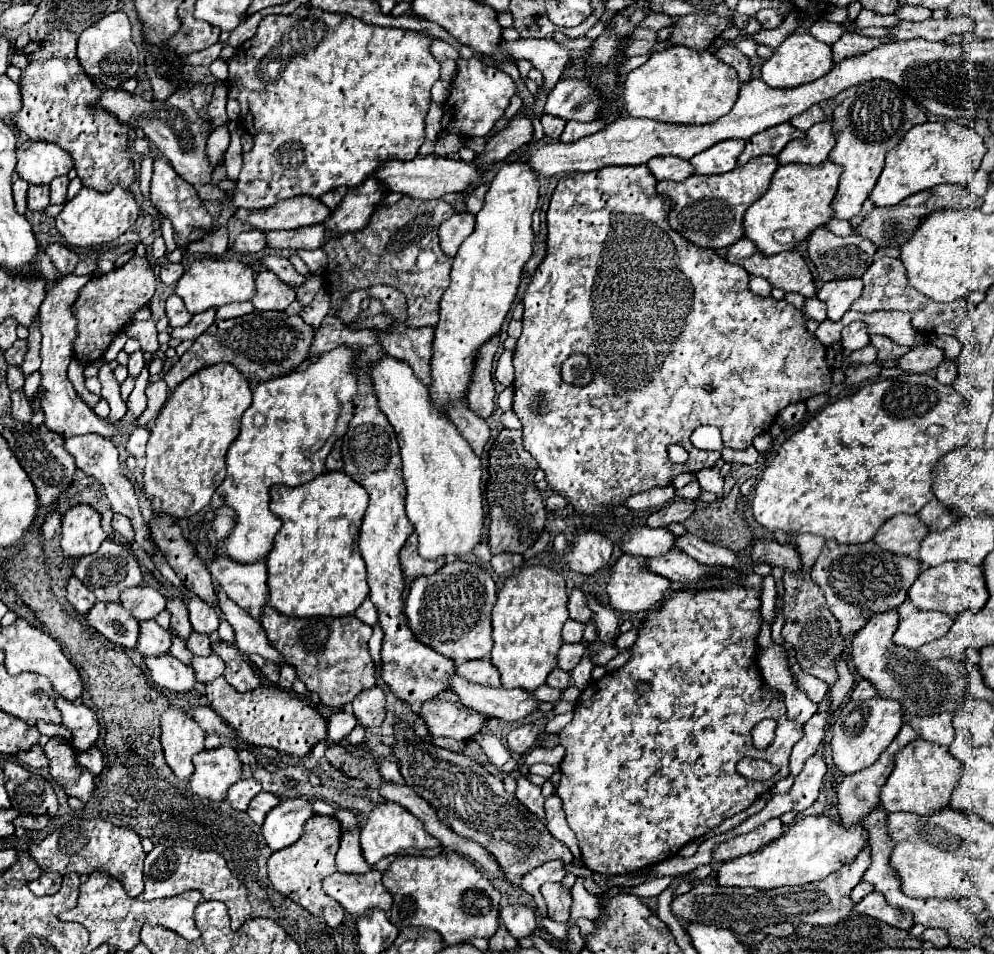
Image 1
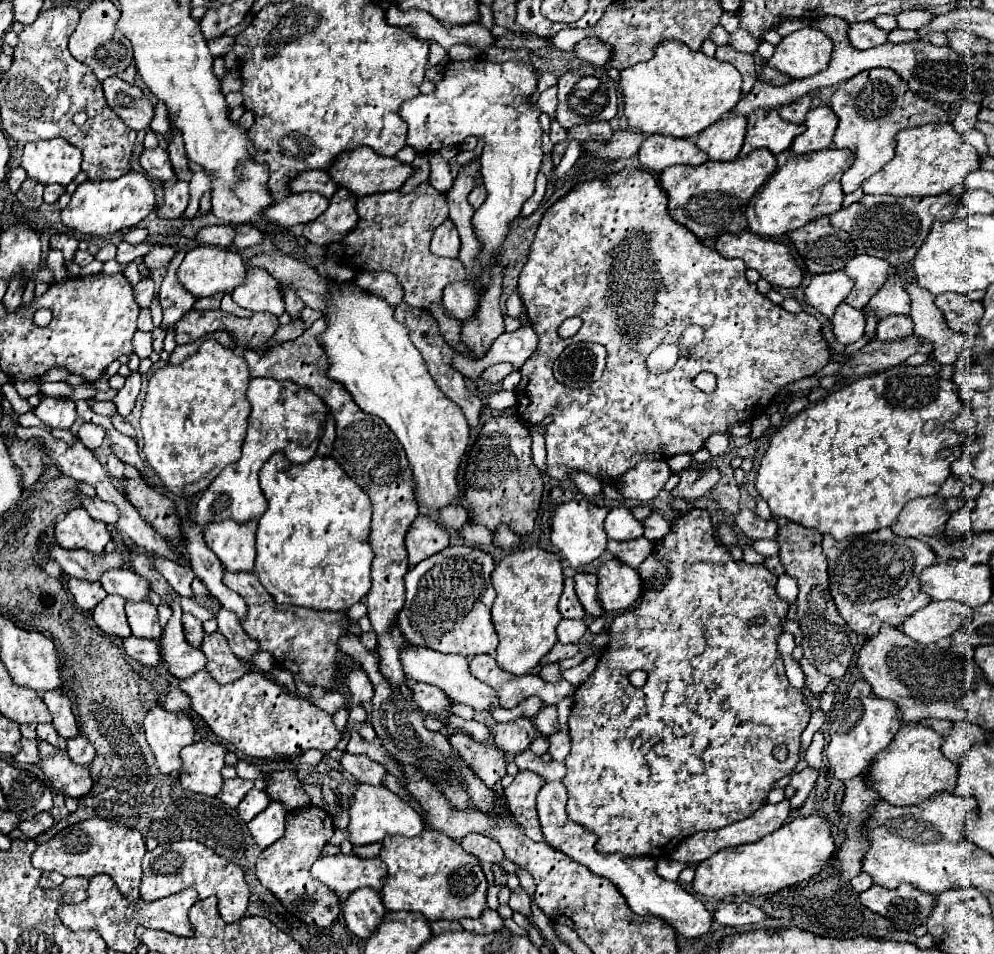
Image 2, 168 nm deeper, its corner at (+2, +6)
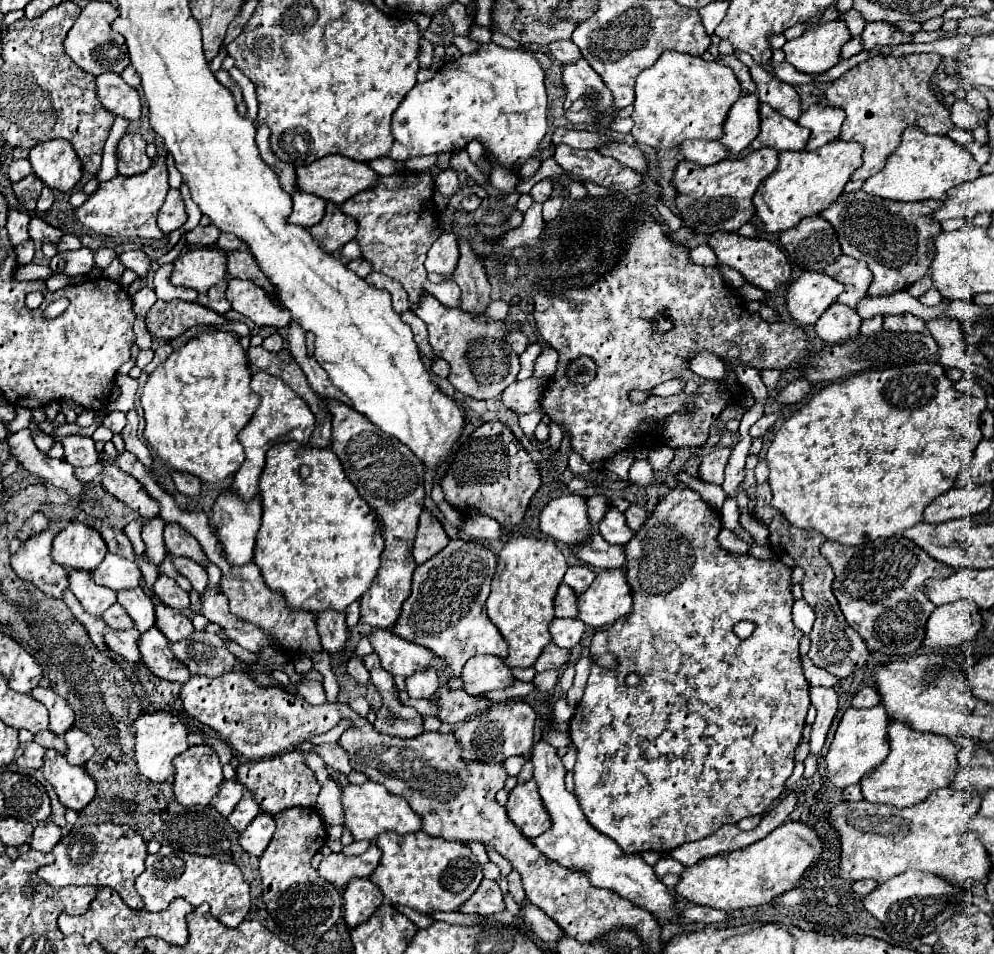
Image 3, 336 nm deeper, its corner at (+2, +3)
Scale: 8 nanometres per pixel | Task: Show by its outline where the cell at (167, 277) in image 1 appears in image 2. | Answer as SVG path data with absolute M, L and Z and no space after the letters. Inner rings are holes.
M154 246L148 250L148 254L144 256L144 264L154 270L154 268L166 268L168 262L172 260L174 250L168 246Z

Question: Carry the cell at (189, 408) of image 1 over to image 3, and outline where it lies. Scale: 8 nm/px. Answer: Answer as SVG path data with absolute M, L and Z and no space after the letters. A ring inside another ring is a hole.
M200 333L184 347L176 349L160 367L156 367L142 391L144 407L144 439L156 451L162 465L170 471L182 471L198 477L206 483L216 483L236 473L244 461L244 449L238 441L238 433L252 419L258 409L258 397L250 391L250 371L242 345L232 333Z

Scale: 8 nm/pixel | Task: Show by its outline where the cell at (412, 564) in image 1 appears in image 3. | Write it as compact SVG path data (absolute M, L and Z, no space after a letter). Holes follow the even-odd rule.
M422 511L420 523L418 523L418 535L412 549L416 563L418 565L426 563L430 557L440 553L448 545L448 541L450 539L446 539L446 531L440 525L440 521L430 511Z

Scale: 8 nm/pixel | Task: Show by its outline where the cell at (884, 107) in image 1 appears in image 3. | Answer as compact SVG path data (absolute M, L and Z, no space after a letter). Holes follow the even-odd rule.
M920 53L920 55L906 55L906 57L872 57L870 61L864 61L850 71L846 71L840 79L836 79L828 91L826 99L832 107L840 107L846 113L846 121L842 123L842 141L856 141L864 147L864 163L852 173L852 181L868 179L876 175L876 171L882 171L886 165L886 159L892 155L892 151L900 145L904 127L918 125L924 129L924 133L936 133L946 135L950 129L954 129L954 123L950 121L950 111L936 99L936 95L930 89L930 77L940 65L938 53Z

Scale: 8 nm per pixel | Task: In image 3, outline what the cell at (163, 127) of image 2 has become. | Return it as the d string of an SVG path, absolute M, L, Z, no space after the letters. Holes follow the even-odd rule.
M168 154L167 156L166 165L168 168L168 183L170 187L180 189L183 182L182 176L180 172L176 169L174 159L170 154Z

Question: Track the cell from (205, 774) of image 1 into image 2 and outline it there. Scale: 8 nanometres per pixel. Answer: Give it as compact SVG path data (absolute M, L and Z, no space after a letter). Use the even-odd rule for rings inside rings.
M208 740L186 746L180 752L182 788L196 794L216 796L222 788L220 770L224 768L224 756L226 756L226 748L222 744L214 744Z

